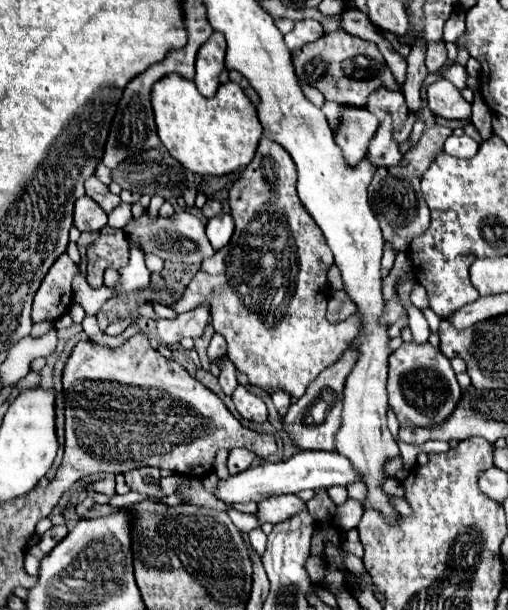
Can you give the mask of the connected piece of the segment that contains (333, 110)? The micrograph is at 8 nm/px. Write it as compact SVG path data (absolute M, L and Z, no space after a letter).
M326 101L326 103L324 103L322 111L326 113L326 117L328 117L328 121L330 121L330 127L332 127L332 129L338 125L338 115L340 115L344 109L346 109L346 105L336 105L336 103L330 103L330 101Z

